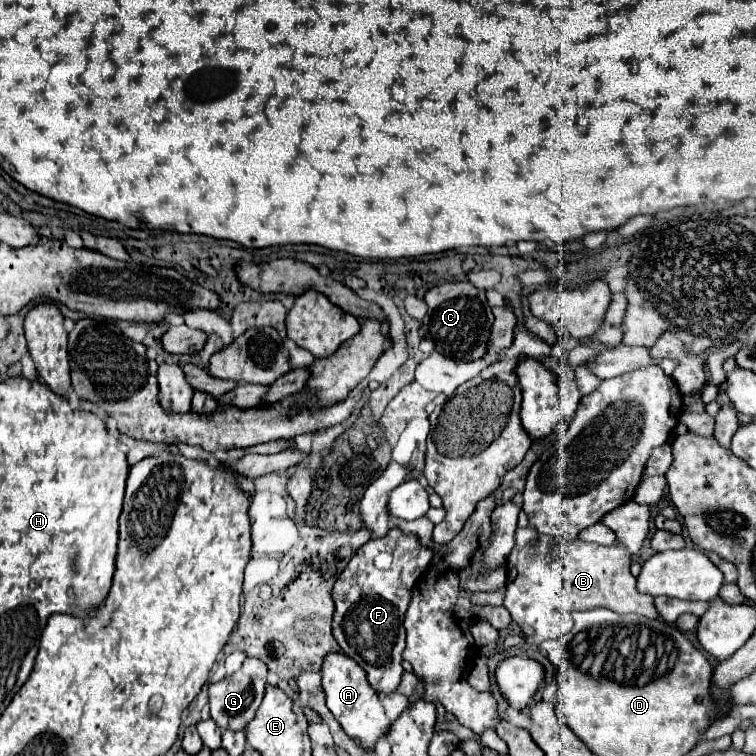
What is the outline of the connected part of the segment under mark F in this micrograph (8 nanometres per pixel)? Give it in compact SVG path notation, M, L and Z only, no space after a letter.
M393 528L383 538L373 538L367 544L363 544L347 568L339 574L339 580L333 588L333 600L335 600L335 614L333 614L333 636L337 638L339 646L345 654L349 654L361 668L367 672L369 684L375 688L375 692L381 692L385 696L393 694L401 682L403 676L403 650L405 650L405 612L411 604L411 588L419 580L423 572L427 572L429 562L433 558L433 552L427 550L417 542L415 536L403 534L399 528Z

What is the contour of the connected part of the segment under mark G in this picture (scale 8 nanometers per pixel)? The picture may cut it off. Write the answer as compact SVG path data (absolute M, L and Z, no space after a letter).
M247 658L243 662L243 666L223 678L221 682L215 682L209 686L209 704L211 704L211 718L221 726L221 728L229 728L229 730L241 730L247 726L247 722L255 716L261 700L263 700L263 692L265 692L265 680L267 680L267 666L265 662L261 662L259 658Z

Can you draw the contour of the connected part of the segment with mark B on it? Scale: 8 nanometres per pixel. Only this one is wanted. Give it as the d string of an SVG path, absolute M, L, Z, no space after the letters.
M517 528L515 548L507 558L507 592L503 606L511 612L513 622L533 628L531 644L559 638L573 630L573 610L591 610L605 606L613 612L635 612L657 618L655 598L637 590L637 578L631 576L631 554L625 546L599 546L583 540L563 542L535 532L535 528Z

